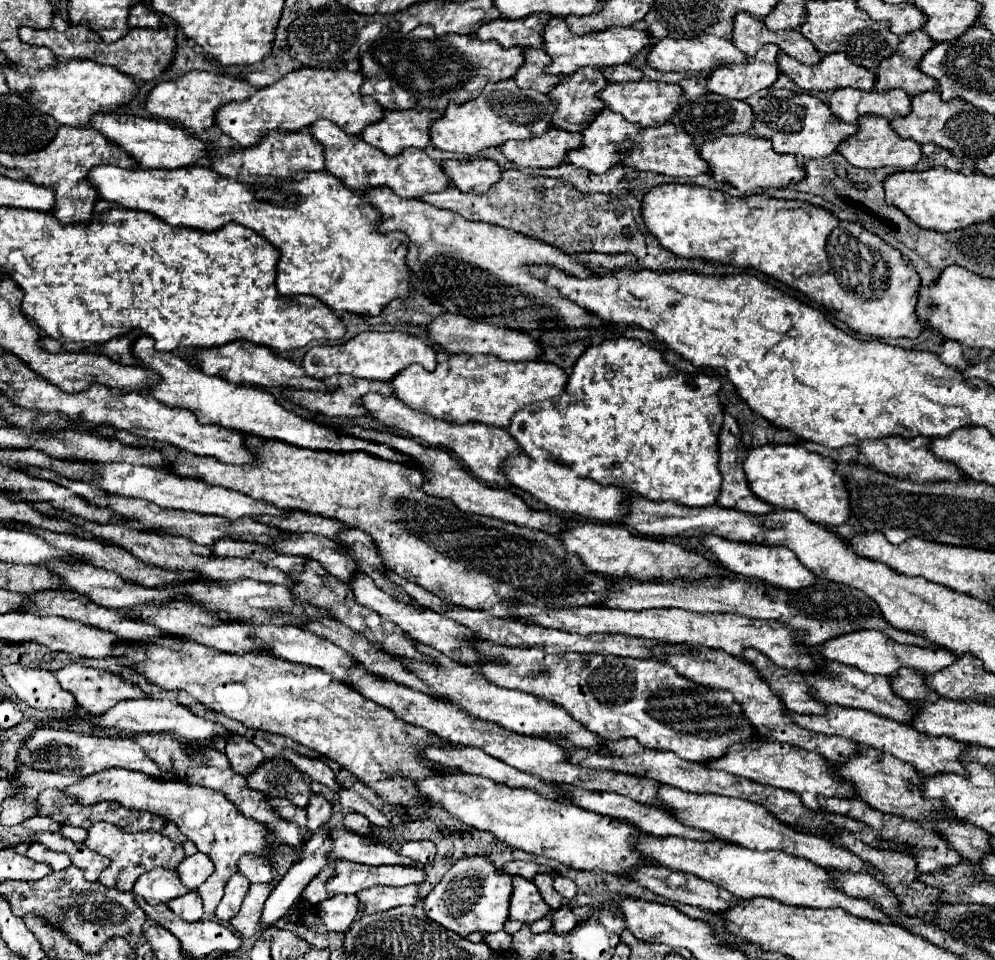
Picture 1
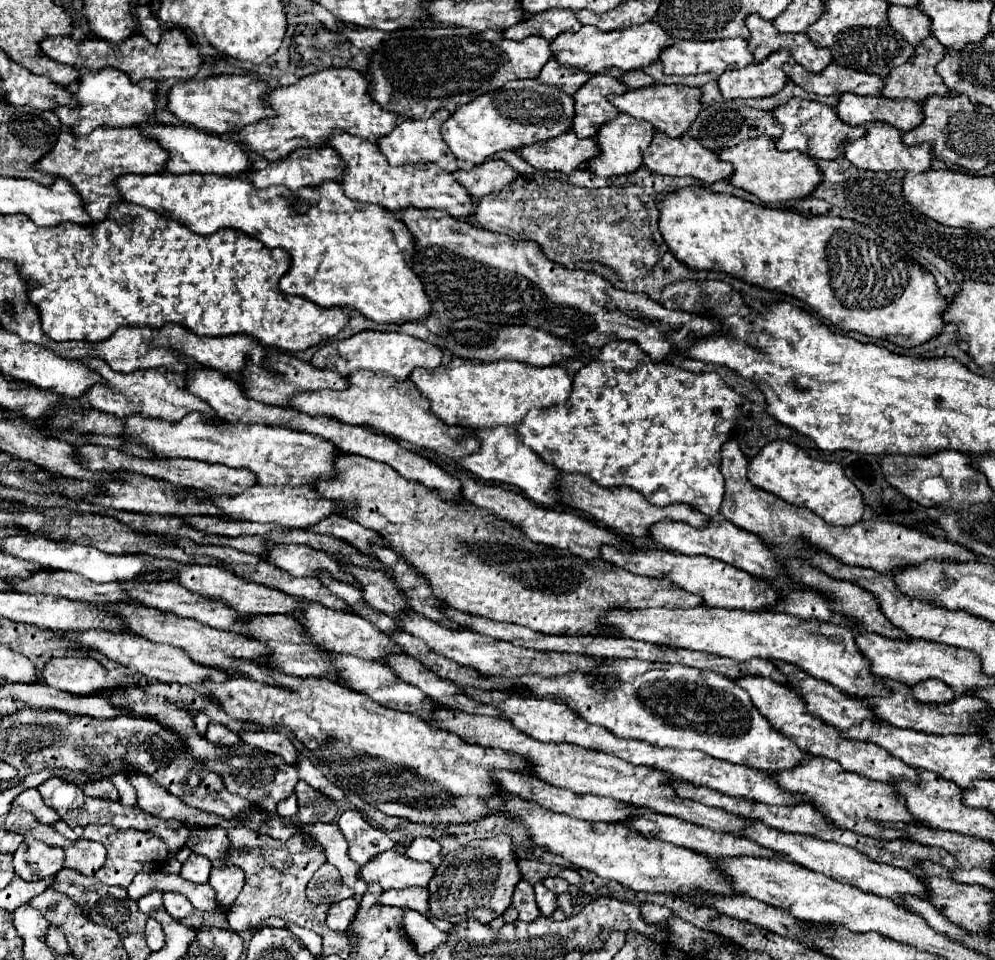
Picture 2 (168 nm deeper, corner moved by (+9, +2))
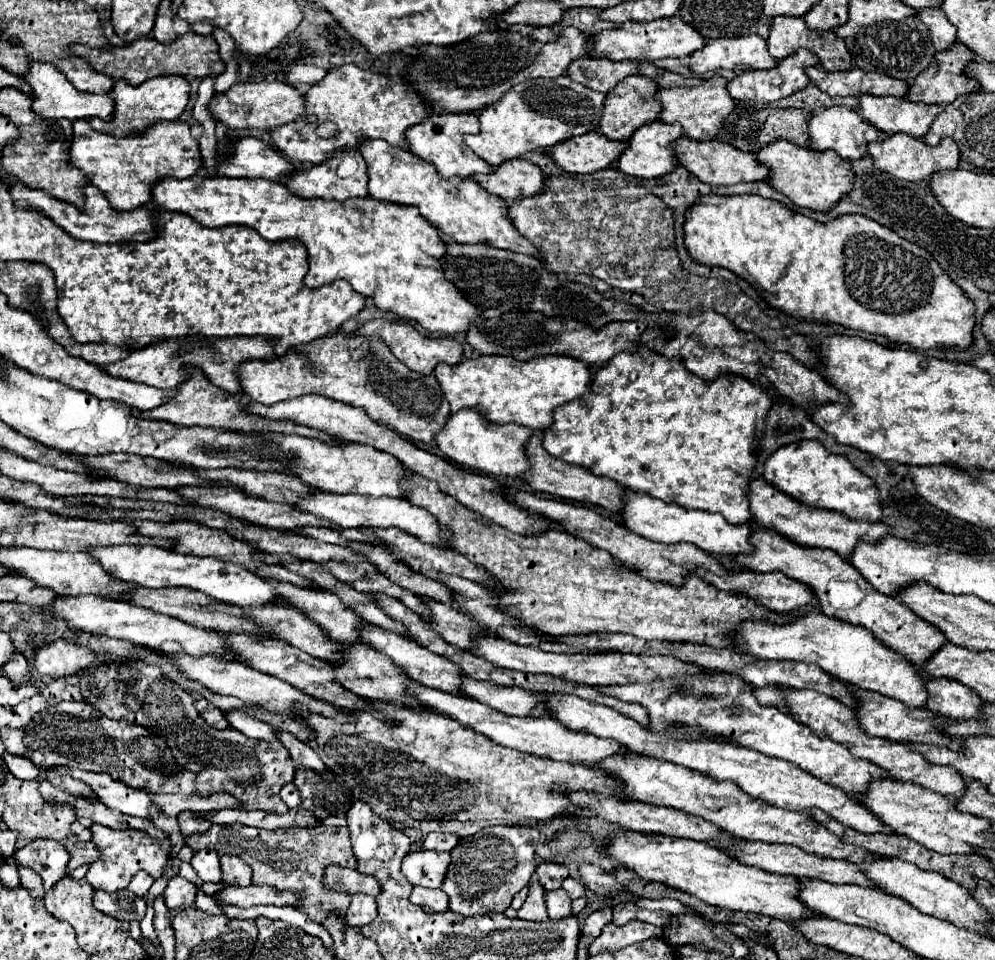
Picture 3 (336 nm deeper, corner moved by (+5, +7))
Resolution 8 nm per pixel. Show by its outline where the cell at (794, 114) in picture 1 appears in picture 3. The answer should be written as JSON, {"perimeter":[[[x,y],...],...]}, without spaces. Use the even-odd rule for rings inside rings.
{"perimeter":[[[829,107],[829,109],[821,109],[821,111],[813,111],[811,119],[809,119],[809,149],[813,151],[825,151],[825,149],[833,149],[839,157],[843,159],[859,159],[865,155],[867,151],[867,143],[869,141],[879,141],[887,137],[885,133],[881,133],[879,129],[873,129],[873,125],[865,123],[863,117],[849,107]]]}

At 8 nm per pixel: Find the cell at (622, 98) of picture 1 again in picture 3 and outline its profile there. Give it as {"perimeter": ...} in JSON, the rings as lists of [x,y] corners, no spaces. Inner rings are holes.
{"perimeter":[[[713,75],[711,79],[705,79],[697,87],[673,87],[673,89],[659,89],[655,93],[655,99],[661,101],[659,121],[663,123],[681,123],[683,133],[697,141],[707,141],[717,135],[717,129],[721,127],[723,117],[735,109],[733,99],[729,97],[725,89],[727,81],[721,75]]]}

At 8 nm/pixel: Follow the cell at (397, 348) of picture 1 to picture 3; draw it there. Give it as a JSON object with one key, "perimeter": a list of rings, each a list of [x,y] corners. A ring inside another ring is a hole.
{"perimeter":[[[375,319],[375,321],[369,321],[363,327],[359,327],[355,333],[357,333],[357,337],[377,337],[377,339],[381,339],[401,363],[405,363],[411,371],[425,373],[425,375],[433,373],[437,363],[447,363],[447,365],[459,363],[461,353],[463,353],[461,343],[457,343],[455,339],[451,339],[451,337],[443,337],[443,339],[423,337],[409,323],[393,323],[393,321],[387,321],[387,319]]]}

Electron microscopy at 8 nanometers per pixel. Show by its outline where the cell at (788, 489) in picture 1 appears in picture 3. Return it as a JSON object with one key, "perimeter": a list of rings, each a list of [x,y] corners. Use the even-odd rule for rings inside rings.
{"perimeter":[[[797,441],[783,445],[763,463],[763,479],[793,499],[819,509],[831,509],[853,521],[879,521],[881,505],[873,481],[851,465],[843,455],[825,451],[819,441]]]}

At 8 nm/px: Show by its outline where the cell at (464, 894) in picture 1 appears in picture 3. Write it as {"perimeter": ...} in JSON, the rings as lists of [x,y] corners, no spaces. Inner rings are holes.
{"perimeter":[[[491,825],[473,837],[461,839],[451,851],[449,871],[441,883],[441,889],[449,897],[449,909],[465,917],[503,913],[515,893],[519,893],[537,869],[535,845],[539,831],[527,825]]]}

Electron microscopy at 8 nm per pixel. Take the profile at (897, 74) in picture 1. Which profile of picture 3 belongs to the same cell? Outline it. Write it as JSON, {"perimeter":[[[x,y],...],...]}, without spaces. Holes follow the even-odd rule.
{"perimeter":[[[953,43],[949,49],[945,51],[939,51],[931,65],[927,69],[923,69],[911,83],[909,83],[909,89],[907,89],[907,95],[905,99],[907,101],[915,101],[915,103],[933,103],[933,105],[949,105],[955,97],[959,95],[967,95],[967,93],[973,93],[973,91],[979,91],[977,83],[969,77],[963,75],[963,69],[967,65],[967,61],[973,59],[973,53],[961,45],[961,43]]]}

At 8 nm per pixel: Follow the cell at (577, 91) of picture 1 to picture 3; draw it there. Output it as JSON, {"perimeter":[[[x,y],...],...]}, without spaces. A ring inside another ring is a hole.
{"perimeter":[[[631,75],[625,77],[623,81],[619,81],[605,97],[603,103],[603,115],[599,121],[599,131],[609,137],[609,139],[617,139],[617,141],[627,141],[627,137],[639,129],[645,123],[651,123],[657,119],[659,113],[659,103],[657,99],[653,99],[653,95],[657,93],[657,85],[653,79],[649,77],[641,77],[641,75]]]}

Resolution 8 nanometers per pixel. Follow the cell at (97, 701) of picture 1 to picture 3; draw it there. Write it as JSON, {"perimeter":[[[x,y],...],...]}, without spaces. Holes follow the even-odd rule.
{"perimeter":[[[55,641],[39,649],[39,653],[35,655],[35,669],[41,675],[59,679],[59,677],[69,677],[83,671],[85,667],[91,665],[93,659],[95,659],[95,653],[91,649],[77,647],[67,641]]]}

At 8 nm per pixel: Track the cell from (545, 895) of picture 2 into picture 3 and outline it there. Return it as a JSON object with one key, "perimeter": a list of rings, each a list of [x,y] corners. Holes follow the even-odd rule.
{"perimeter":[[[563,889],[547,891],[545,893],[545,903],[547,903],[549,919],[561,919],[565,915],[571,915],[571,899]]]}

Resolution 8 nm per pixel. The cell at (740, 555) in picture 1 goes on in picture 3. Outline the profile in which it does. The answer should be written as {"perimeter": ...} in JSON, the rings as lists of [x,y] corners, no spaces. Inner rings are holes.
{"perimeter":[[[627,491],[625,509],[621,511],[623,525],[629,527],[633,533],[647,537],[649,541],[657,543],[691,543],[709,555],[741,555],[753,553],[753,545],[749,543],[749,523],[731,525],[721,515],[705,513],[705,511],[691,511],[679,505],[665,505],[653,497],[645,497],[645,493]]]}

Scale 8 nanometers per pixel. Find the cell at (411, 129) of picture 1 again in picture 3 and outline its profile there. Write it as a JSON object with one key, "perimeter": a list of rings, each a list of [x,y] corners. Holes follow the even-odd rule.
{"perimeter":[[[445,113],[445,115],[431,115],[427,117],[423,123],[413,125],[411,129],[405,131],[405,141],[407,141],[407,149],[411,153],[415,153],[419,159],[433,163],[437,173],[441,177],[469,177],[473,173],[489,173],[493,167],[487,165],[485,161],[481,161],[481,157],[477,157],[463,141],[465,133],[477,133],[479,129],[479,121],[473,113]]]}

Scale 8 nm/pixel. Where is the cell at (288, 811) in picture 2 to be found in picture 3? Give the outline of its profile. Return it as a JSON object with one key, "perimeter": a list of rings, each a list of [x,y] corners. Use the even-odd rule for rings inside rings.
{"perimeter":[[[289,783],[289,785],[285,785],[285,789],[281,789],[281,799],[287,803],[289,809],[301,805],[301,795],[299,795],[299,789],[295,787],[295,783]]]}

